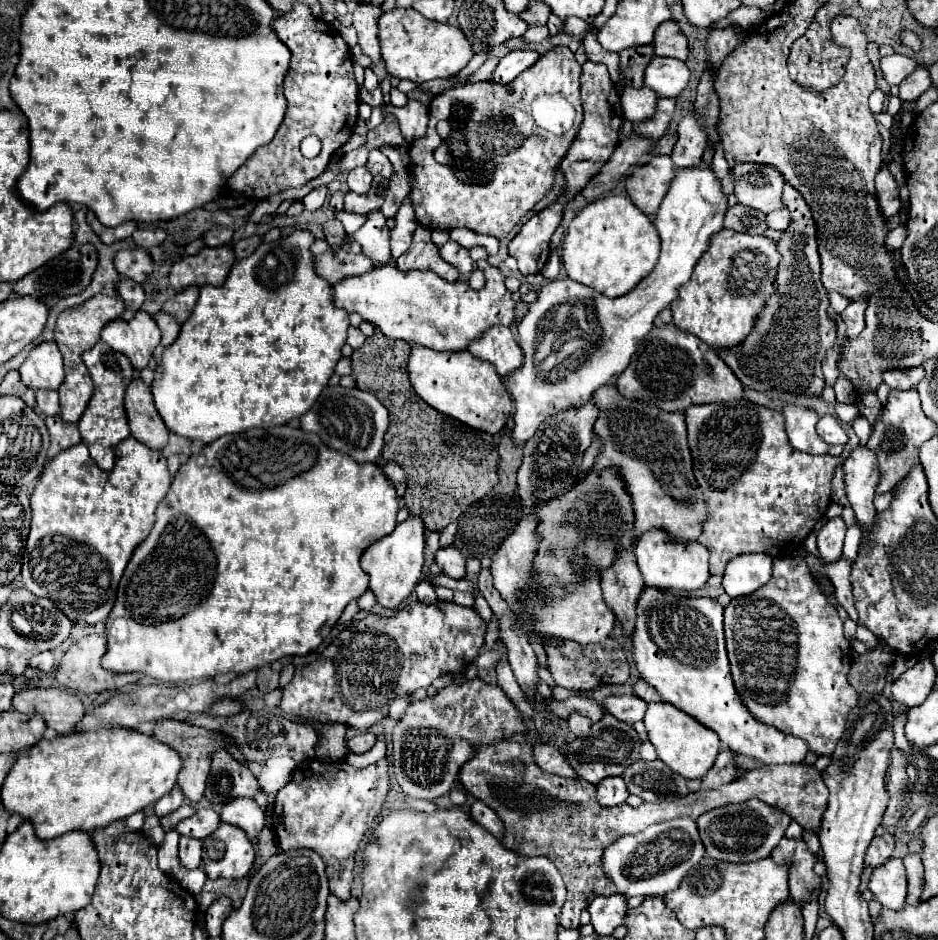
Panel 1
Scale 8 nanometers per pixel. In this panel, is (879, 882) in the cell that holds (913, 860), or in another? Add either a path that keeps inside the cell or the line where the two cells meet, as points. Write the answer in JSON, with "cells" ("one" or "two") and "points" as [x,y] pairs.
{"cells":"two","points":[[903,859],[904,865],[906,866],[908,878],[908,896],[906,899],[907,904]]}

